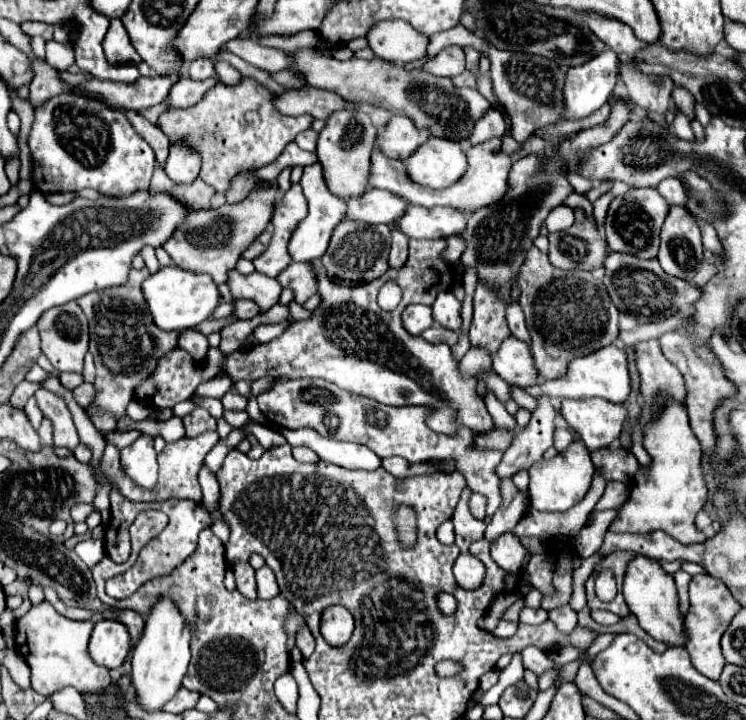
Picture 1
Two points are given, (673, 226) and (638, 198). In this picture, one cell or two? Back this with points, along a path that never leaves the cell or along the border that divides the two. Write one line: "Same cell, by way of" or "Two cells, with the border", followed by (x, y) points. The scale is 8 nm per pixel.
Two cells, with the border (657, 258), (661, 243), (662, 227), (664, 221), (666, 220), (666, 217), (668, 217), (668, 213), (670, 212), (671, 206)

